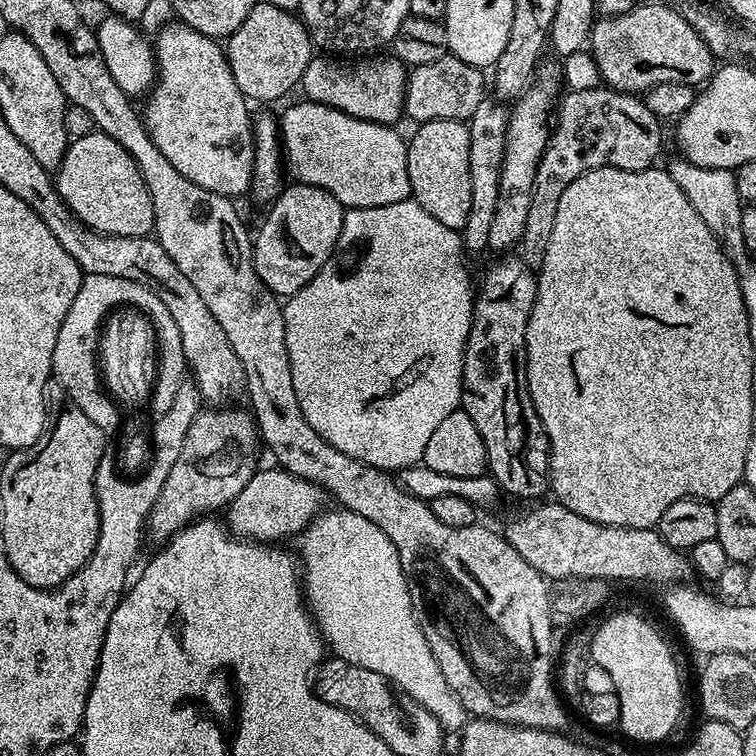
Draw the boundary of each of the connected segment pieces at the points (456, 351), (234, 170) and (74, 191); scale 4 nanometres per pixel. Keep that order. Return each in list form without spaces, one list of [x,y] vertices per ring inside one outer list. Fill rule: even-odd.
[[[414,199],[402,202],[390,202],[390,206],[377,208],[354,208],[344,217],[344,227],[353,232],[360,240],[368,240],[364,248],[364,257],[356,264],[356,269],[349,276],[343,276],[333,266],[326,266],[302,290],[287,297],[284,309],[284,325],[286,326],[286,343],[294,374],[295,397],[302,406],[304,420],[330,446],[342,450],[348,456],[364,460],[370,466],[381,470],[399,470],[409,468],[411,464],[423,461],[426,442],[430,442],[430,434],[442,423],[450,413],[460,408],[460,395],[464,381],[464,351],[472,325],[472,306],[474,303],[474,284],[468,281],[468,268],[464,265],[466,249],[461,233],[450,226],[442,226],[438,218],[426,214],[422,206]]]
[[[175,22],[176,24],[168,24],[160,32],[160,37],[155,37],[154,51],[156,54],[156,83],[152,85],[147,93],[146,101],[148,105],[142,108],[144,124],[148,127],[150,138],[154,142],[154,146],[158,146],[158,150],[162,150],[162,154],[166,154],[170,166],[174,166],[174,170],[178,170],[178,174],[182,174],[186,178],[190,178],[190,182],[194,182],[198,186],[202,186],[206,190],[214,190],[214,194],[222,194],[229,198],[237,198],[249,191],[252,186],[252,121],[253,117],[248,116],[249,101],[238,90],[238,82],[234,82],[234,74],[230,74],[230,66],[228,58],[223,47],[220,48],[215,39],[210,36],[204,36],[198,30],[194,30],[189,24],[183,22]]]
[[[94,130],[85,136],[77,136],[69,143],[66,154],[62,158],[59,168],[54,172],[54,183],[56,185],[56,193],[66,202],[66,206],[73,214],[81,220],[88,228],[92,228],[96,232],[105,232],[108,236],[147,236],[156,227],[156,219],[154,218],[154,206],[150,194],[146,190],[146,182],[142,178],[142,174],[138,170],[138,166],[134,162],[134,158],[130,158],[130,154],[124,147],[114,138],[110,138],[104,132]]]

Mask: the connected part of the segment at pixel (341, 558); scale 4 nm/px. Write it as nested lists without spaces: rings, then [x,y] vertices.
[[[331,510],[321,512],[315,520],[309,523],[308,527],[304,529],[302,535],[299,537],[299,540],[301,540],[298,560],[302,565],[304,599],[312,619],[315,620],[317,628],[320,629],[320,635],[324,637],[325,645],[330,649],[331,655],[335,659],[357,664],[366,670],[374,670],[374,674],[382,674],[390,683],[397,685],[399,691],[405,692],[410,698],[414,698],[414,702],[426,706],[426,710],[430,710],[430,714],[434,714],[434,718],[438,718],[438,722],[444,728],[445,733],[459,733],[464,725],[468,723],[470,713],[462,706],[458,694],[454,694],[454,690],[450,690],[450,682],[446,682],[446,677],[442,674],[442,670],[438,670],[438,662],[426,642],[426,634],[422,634],[422,626],[418,622],[415,610],[412,608],[412,592],[408,588],[408,579],[404,577],[399,550],[394,546],[394,542],[390,542],[390,538],[386,538],[386,534],[377,524],[370,522],[366,518],[362,518],[362,514],[347,510],[336,511],[340,512],[331,512]]]

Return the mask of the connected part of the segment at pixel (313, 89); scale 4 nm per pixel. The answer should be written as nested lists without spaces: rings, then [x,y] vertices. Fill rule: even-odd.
[[[324,54],[317,55],[304,71],[303,95],[315,104],[337,108],[354,118],[375,124],[395,125],[395,120],[404,116],[404,91],[408,85],[409,69],[401,60],[388,56],[381,60],[368,60],[372,58],[329,58]]]

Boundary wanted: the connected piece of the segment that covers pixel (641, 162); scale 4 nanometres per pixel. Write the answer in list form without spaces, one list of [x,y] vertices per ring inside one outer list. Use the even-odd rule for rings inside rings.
[[[601,86],[594,90],[565,91],[559,97],[548,145],[538,162],[534,178],[534,198],[530,198],[530,214],[526,214],[526,230],[518,245],[519,251],[524,251],[522,259],[529,268],[538,270],[546,258],[546,246],[550,246],[550,233],[554,231],[554,214],[558,210],[558,198],[566,194],[566,186],[570,186],[570,182],[595,168],[617,168],[637,172],[653,167],[659,161],[656,159],[660,156],[660,143],[664,140],[660,126],[662,120],[647,109],[639,95],[630,92],[617,92],[615,88]]]

